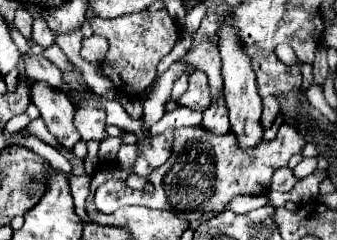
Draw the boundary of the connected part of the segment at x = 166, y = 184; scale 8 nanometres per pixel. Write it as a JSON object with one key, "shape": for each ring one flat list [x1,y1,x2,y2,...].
{"shape":[[202,124,182,126,174,130,174,150,168,162,164,162,148,176,148,180,156,188,154,194,132,190,124,182,108,180,96,190,94,204,100,212,106,214,122,206,136,204,136,206,168,210,186,222,196,222,206,212,224,210,230,204,230,200,238,194,252,194,252,196,268,194,272,174,278,168,288,166,288,160,294,154,300,154,304,144,306,140,298,136,298,132,292,126,286,124,280,126,278,136,272,142,262,140,258,148,250,148,250,150,242,150,242,146,238,146,238,136,234,132,210,134,210,130,206,130]]}

